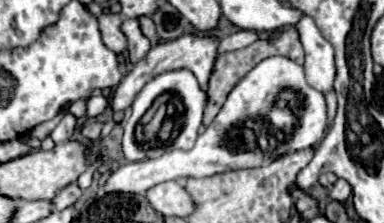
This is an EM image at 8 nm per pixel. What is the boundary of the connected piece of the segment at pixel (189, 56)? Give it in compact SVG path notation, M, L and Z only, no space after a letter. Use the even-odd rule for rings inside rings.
M182 35L178 37L176 41L162 41L158 45L152 47L152 51L146 55L146 59L138 61L134 65L134 69L120 81L120 85L116 87L114 95L112 95L112 101L110 101L110 107L114 111L122 111L122 109L128 109L136 97L136 93L152 79L156 77L158 73L164 73L164 71L172 71L172 69L182 69L182 67L188 67L200 81L200 87L206 91L208 87L208 77L212 73L212 65L214 65L214 59L216 59L216 51L218 51L218 39L212 37L212 35Z

